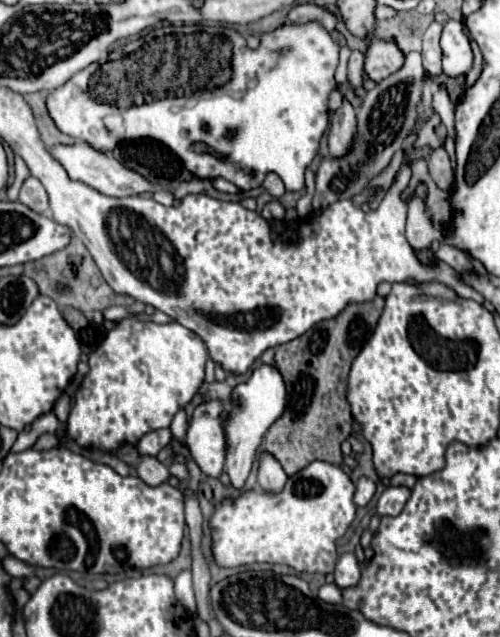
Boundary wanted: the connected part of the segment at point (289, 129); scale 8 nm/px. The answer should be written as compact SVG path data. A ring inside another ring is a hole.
M286 21L284 25L276 27L270 33L262 33L258 49L250 49L246 43L242 43L238 33L230 33L230 39L234 41L234 51L232 51L232 79L228 83L208 91L195 92L190 97L158 99L152 103L134 105L120 111L120 107L116 105L98 103L96 99L92 99L88 84L71 84L70 79L66 85L54 89L48 95L46 105L50 117L54 119L56 127L62 133L86 141L100 151L112 151L116 143L122 139L152 137L170 147L182 159L184 167L200 179L224 177L232 181L240 191L250 191L254 187L260 187L268 173L276 173L284 181L286 191L300 191L304 189L304 169L316 157L320 139L326 127L330 125L328 97L336 89L334 75L340 45L330 37L330 33L324 29L320 21L308 23ZM194 143L206 143L208 147L218 151L222 159L216 159L208 153L196 153L192 149Z

